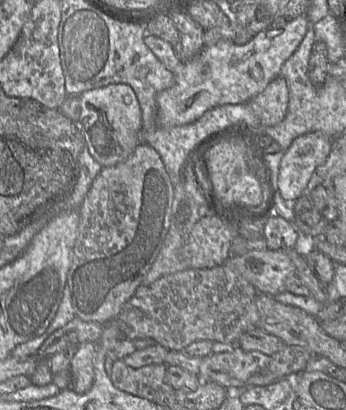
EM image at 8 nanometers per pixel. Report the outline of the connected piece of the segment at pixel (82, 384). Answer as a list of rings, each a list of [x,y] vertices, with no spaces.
[[[86,342],[78,346],[78,349],[70,363],[71,386],[78,394],[84,394],[90,390],[94,382],[94,357],[96,343]]]

